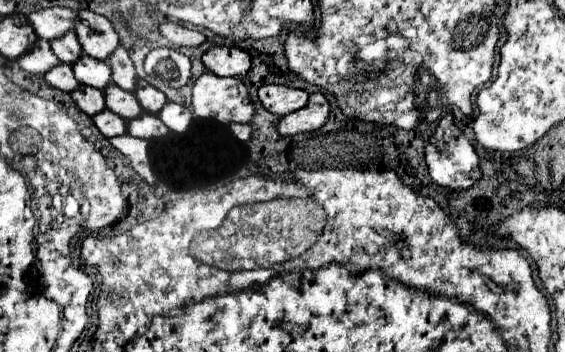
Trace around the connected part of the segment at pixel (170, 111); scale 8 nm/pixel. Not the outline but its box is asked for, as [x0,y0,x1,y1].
[158,102,192,132]

